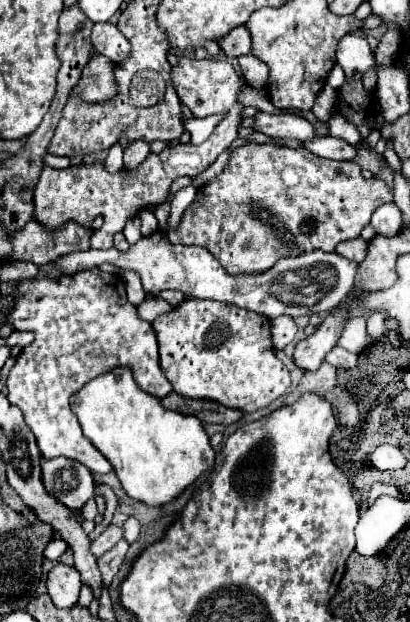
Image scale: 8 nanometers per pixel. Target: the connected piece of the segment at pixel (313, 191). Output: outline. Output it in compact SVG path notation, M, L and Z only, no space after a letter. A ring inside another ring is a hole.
M246 143L242 147L236 147L234 153L230 153L230 161L228 165L222 169L220 175L214 177L214 181L208 181L204 187L198 189L196 193L196 199L188 205L188 209L184 211L182 219L180 219L180 225L168 233L168 239L172 243L178 243L178 245L200 245L204 249L208 249L218 261L220 265L226 269L226 273L230 275L258 275L258 273L264 273L266 269L274 267L278 259L282 257L298 257L302 253L308 253L312 249L322 249L322 251L334 251L338 243L342 241L348 241L348 239L356 239L362 231L362 227L366 227L370 223L370 217L372 213L384 205L384 203L390 203L394 201L394 193L390 191L390 187L374 177L374 179L364 179L362 173L360 173L360 167L354 163L354 161L330 161L330 159L324 159L324 157L318 157L318 155L312 155L310 151L306 149L292 149L292 147L278 147L278 145L258 145L258 143Z

